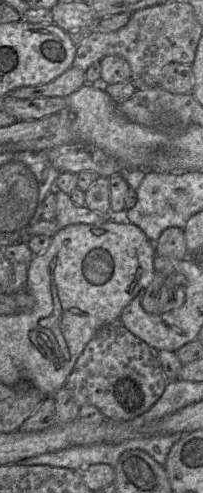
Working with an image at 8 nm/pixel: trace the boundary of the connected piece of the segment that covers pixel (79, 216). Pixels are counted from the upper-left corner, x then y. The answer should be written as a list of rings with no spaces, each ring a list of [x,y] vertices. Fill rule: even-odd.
[[[55,190],[55,193],[56,214],[54,220],[60,227],[79,223],[98,224],[108,219],[108,216],[90,210],[86,206],[76,206],[70,196],[61,190]]]

